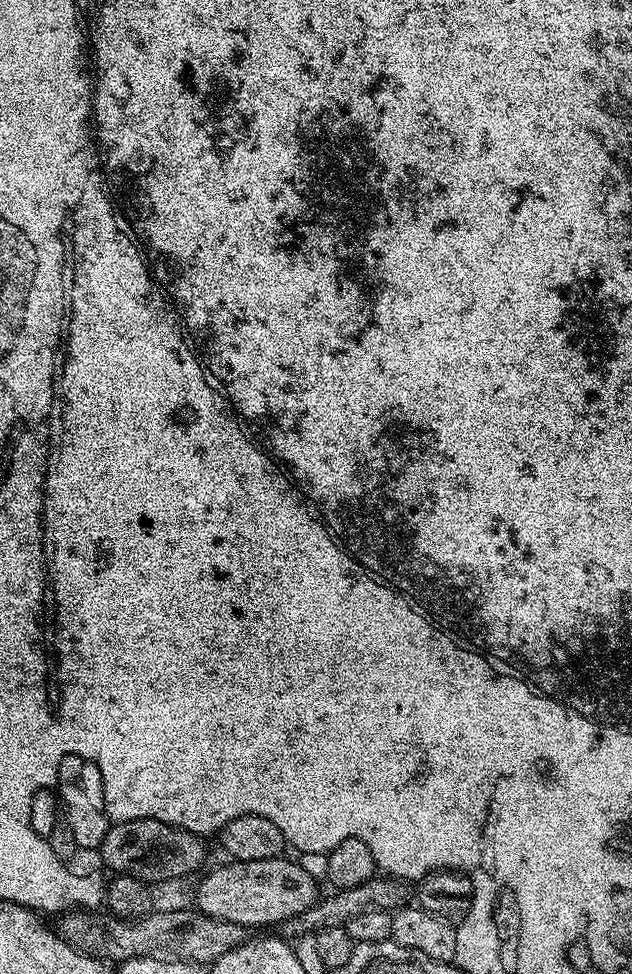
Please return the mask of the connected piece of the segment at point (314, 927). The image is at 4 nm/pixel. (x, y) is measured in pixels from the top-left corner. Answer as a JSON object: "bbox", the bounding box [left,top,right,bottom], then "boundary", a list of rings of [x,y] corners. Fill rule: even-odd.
{"bbox":[274,874,409,942],"boundary":[[[377,874],[371,880],[362,882],[362,886],[350,886],[339,889],[336,896],[328,896],[321,899],[302,914],[294,914],[286,918],[281,924],[275,925],[274,932],[281,940],[299,942],[309,934],[315,934],[327,928],[339,928],[346,926],[350,918],[358,918],[358,914],[370,914],[371,912],[397,912],[409,903],[409,885],[403,880],[395,879],[387,874]],[[324,900],[324,901],[323,901]]]}

